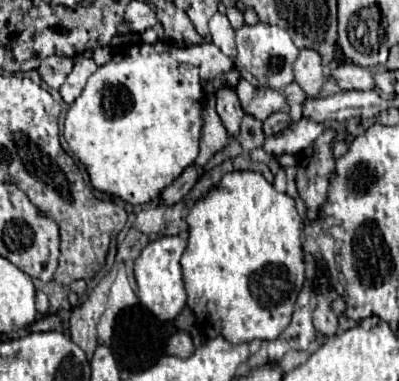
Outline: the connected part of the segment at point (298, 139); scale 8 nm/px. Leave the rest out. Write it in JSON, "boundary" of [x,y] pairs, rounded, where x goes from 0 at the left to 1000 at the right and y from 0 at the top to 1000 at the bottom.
{"boundary":[[[754,310],[744,325],[729,320],[714,341],[679,352],[664,367],[659,394],[669,404],[684,404],[684,409],[704,409],[714,399],[719,404],[749,404],[764,388],[774,388],[794,367],[794,357],[810,352],[810,341],[815,341],[815,331],[805,320]]]}

